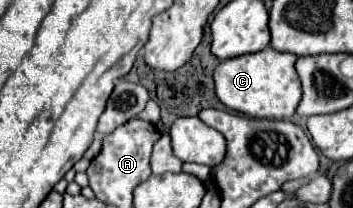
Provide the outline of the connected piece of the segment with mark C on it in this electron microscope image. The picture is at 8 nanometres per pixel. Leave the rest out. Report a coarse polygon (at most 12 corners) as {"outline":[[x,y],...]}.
{"outline":[[267,47],[221,61],[215,91],[247,117],[289,119],[297,57]]}

